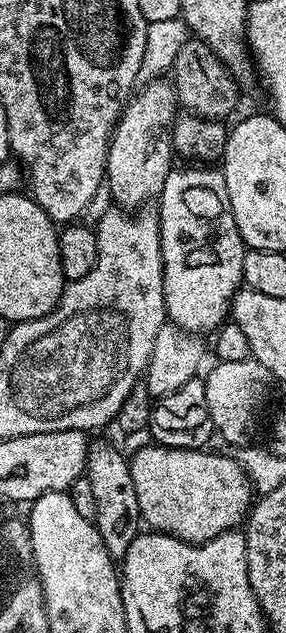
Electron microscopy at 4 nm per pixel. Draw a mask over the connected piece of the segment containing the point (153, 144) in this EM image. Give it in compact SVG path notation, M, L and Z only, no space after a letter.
M158 77L140 89L137 96L134 94L124 104L109 136L109 152L105 155L104 182L107 189L109 185L110 197L117 202L114 204L121 209L141 209L152 204L160 196L175 160L171 132L179 115L179 104L172 82Z

